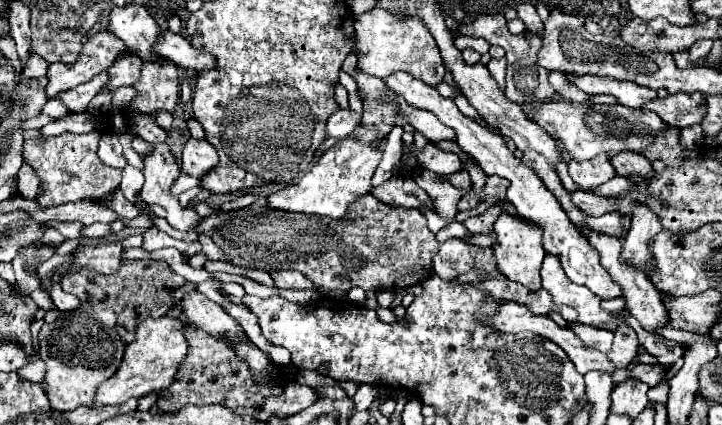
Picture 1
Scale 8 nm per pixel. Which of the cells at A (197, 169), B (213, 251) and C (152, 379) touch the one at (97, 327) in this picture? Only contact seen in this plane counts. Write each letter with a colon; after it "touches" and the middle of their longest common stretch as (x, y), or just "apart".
A: apart
B: apart
C: touches (109, 377)

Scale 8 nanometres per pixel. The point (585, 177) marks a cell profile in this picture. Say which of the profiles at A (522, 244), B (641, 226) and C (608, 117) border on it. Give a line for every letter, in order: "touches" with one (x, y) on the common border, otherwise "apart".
A: apart
B: apart
C: touches (590, 158)

